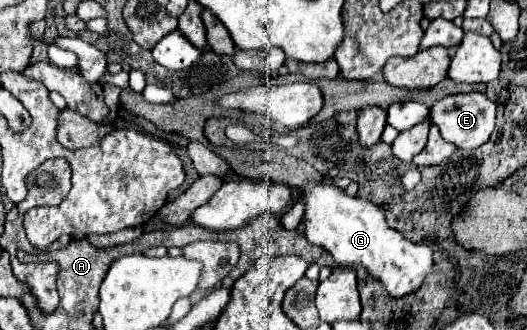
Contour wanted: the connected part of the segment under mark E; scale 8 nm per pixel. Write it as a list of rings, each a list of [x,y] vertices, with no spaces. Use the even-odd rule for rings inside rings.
[[[460,93],[450,95],[438,101],[430,109],[430,119],[434,125],[438,125],[442,137],[448,143],[454,143],[460,149],[476,149],[482,143],[488,141],[490,133],[494,131],[494,119],[496,119],[496,105],[484,95],[484,93]]]

